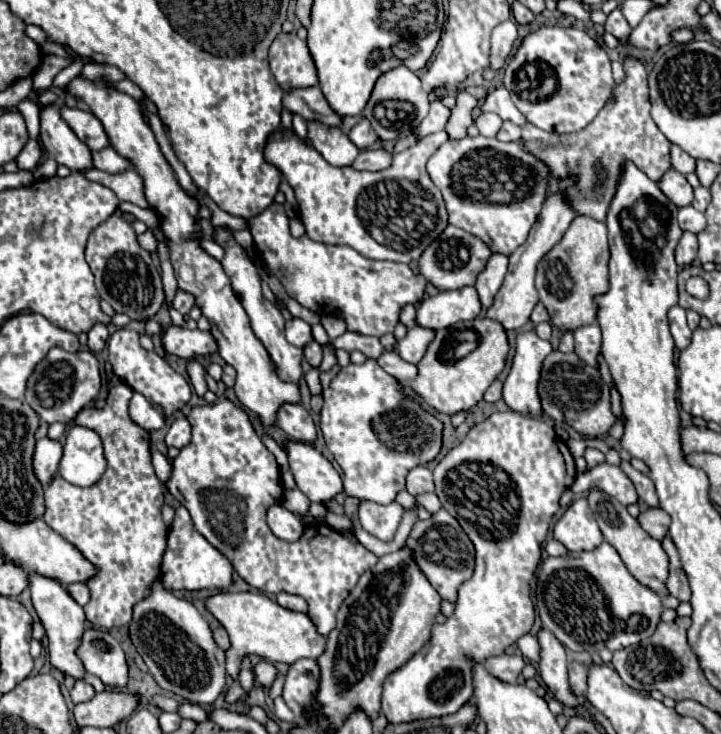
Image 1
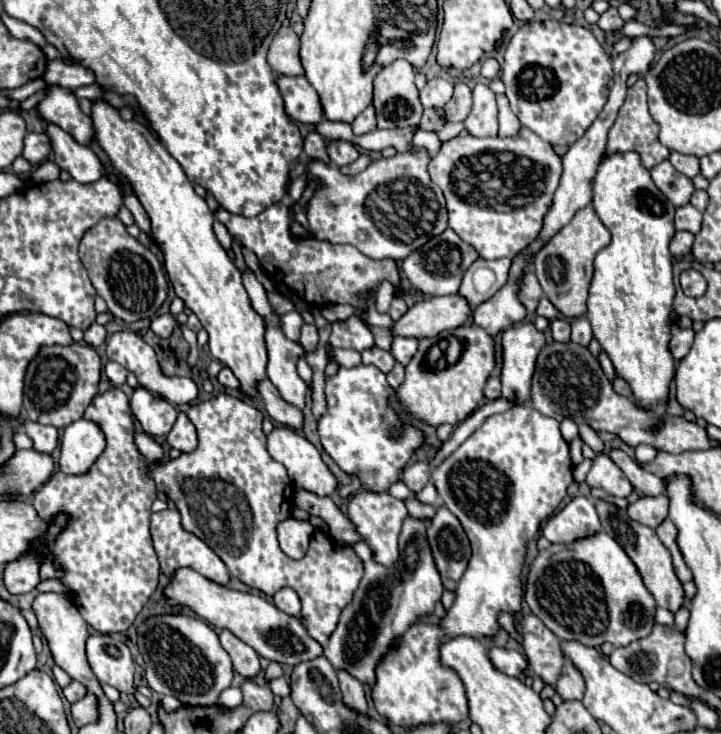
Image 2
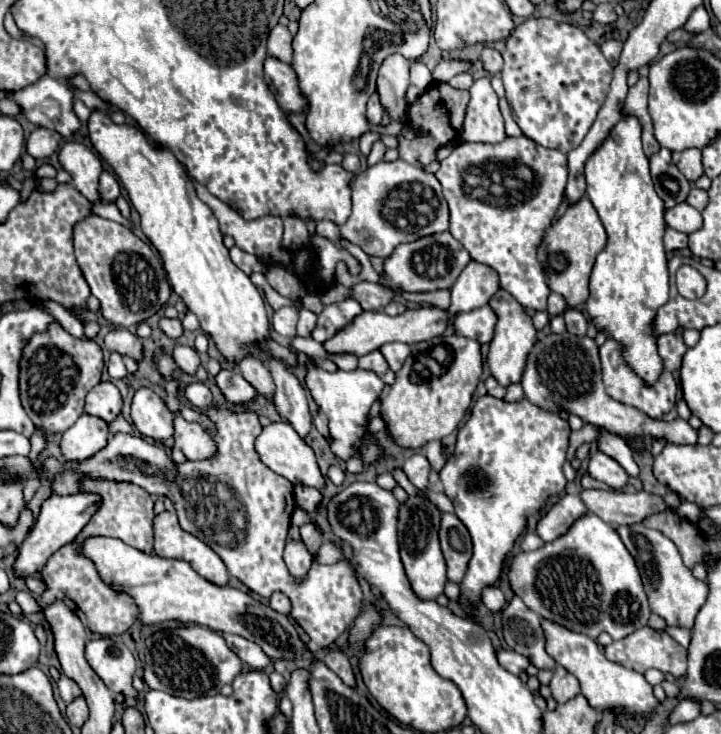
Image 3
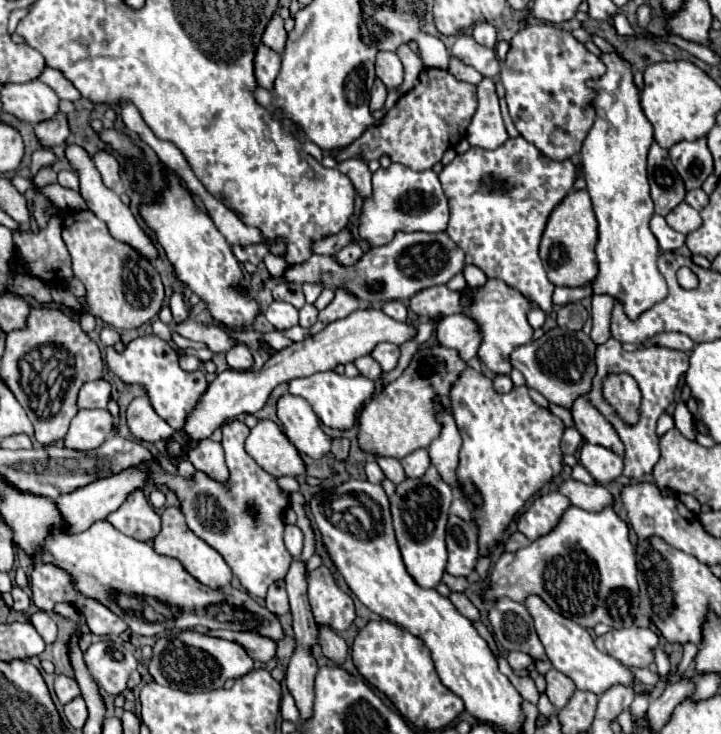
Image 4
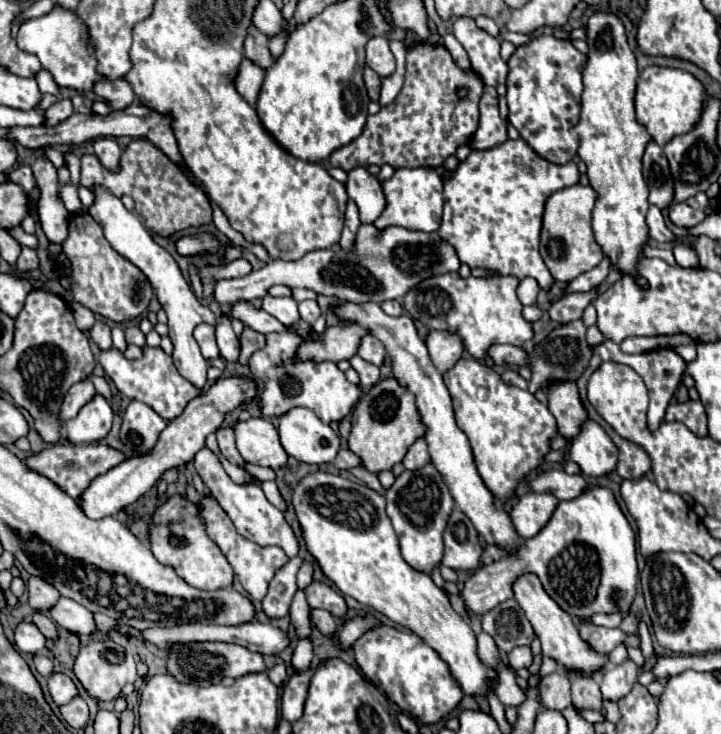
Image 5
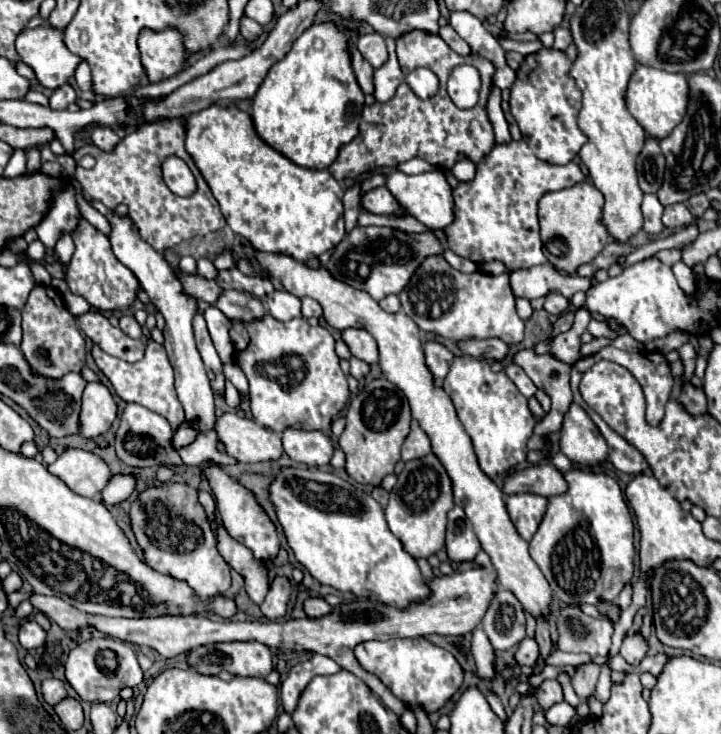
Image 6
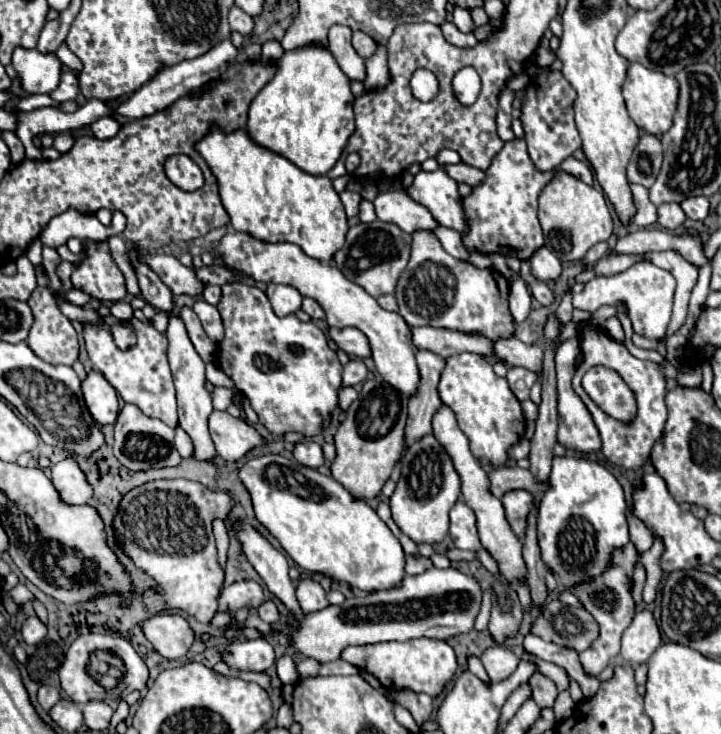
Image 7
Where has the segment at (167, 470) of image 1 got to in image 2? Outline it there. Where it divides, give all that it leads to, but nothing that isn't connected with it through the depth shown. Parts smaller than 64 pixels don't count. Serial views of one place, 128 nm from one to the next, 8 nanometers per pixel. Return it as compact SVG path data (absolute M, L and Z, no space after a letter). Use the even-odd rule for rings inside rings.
M138 430L136 432L136 446L138 446L138 450L146 456L146 460L150 462L150 464L158 464L160 460L164 460L164 450L162 450L162 446L158 444L158 442L154 442L148 434L144 434L142 430Z

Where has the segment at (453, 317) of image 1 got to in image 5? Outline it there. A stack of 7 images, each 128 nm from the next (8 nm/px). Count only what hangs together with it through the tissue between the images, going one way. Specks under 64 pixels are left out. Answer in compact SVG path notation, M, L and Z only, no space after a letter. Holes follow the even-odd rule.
M338 324L338 326L328 326L318 338L304 340L300 348L296 350L296 360L312 360L312 362L340 362L340 360L350 360L358 346L360 340L370 334L364 326L360 324ZM242 376L218 378L204 394L190 400L178 418L168 422L168 428L160 434L160 440L156 442L156 448L152 448L152 452L148 452L144 456L128 458L122 464L108 470L104 476L98 476L96 480L92 480L92 484L84 490L84 496L78 498L82 512L92 520L116 516L116 512L120 512L122 508L136 502L142 494L146 494L160 480L160 476L166 470L188 464L196 456L196 452L204 448L206 436L220 428L226 414L230 414L232 410L236 410L244 404L250 404L254 400L254 396L256 396L254 378L242 378Z

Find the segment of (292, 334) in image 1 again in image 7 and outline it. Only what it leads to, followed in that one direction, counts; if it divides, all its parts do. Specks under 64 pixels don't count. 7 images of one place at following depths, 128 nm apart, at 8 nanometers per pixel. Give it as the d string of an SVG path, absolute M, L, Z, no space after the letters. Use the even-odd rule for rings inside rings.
M268 284L268 300L276 312L276 316L288 316L288 314L296 314L300 310L302 304L302 296L296 288L292 286L284 286L284 284Z

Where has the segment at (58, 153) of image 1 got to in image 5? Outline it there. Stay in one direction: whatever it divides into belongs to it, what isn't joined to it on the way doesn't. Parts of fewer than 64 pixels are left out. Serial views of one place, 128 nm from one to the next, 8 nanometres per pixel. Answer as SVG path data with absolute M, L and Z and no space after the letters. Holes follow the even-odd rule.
M96 186L92 188L92 194L94 194L94 204L88 208L88 214L102 226L104 230L104 236L106 240L110 242L110 246L122 254L124 258L128 258L132 264L136 264L144 274L146 278L150 280L162 308L166 310L168 314L168 328L170 328L170 340L174 344L174 364L178 368L178 372L188 378L194 386L202 388L207 382L207 370L208 366L206 360L203 358L199 346L192 336L192 330L200 324L200 322L208 322L208 324L216 324L216 314L202 306L192 288L188 286L188 282L184 280L178 264L174 262L174 258L162 248L158 246L150 232L146 230L146 226L138 220L138 216L130 210L126 210L126 206L122 204L122 200L118 196L114 196L112 192L108 192L108 188L104 186ZM246 326L246 328L242 330L240 342L242 342L242 354L240 354L240 364L246 364L246 362L250 360L250 356L252 356L252 352L256 352L256 350L264 348L264 344L266 344L266 336Z

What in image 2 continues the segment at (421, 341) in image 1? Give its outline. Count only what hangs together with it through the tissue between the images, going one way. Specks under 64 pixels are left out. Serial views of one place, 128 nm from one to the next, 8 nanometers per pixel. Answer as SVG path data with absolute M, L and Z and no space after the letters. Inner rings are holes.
M396 336L392 342L392 356L402 366L406 366L412 360L412 356L416 354L416 348L418 348L418 340L408 340L404 336Z

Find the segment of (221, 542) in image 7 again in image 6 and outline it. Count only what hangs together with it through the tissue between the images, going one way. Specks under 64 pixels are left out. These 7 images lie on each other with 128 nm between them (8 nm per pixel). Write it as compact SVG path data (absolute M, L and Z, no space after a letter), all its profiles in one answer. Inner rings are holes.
M200 490L200 492L198 492L198 500L200 500L200 504L204 506L208 518L210 518L210 520L216 520L216 518L214 518L216 506L214 506L214 498L212 498L212 494L210 494L208 490Z

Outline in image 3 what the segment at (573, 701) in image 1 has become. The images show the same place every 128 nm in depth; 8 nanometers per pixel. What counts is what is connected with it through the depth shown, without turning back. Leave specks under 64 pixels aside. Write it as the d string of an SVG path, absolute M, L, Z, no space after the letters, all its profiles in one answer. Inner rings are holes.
M518 596L508 602L508 606L500 612L502 616L502 630L506 644L528 656L530 662L538 670L554 670L556 662L546 652L544 644L544 630L542 620L536 612L532 612Z

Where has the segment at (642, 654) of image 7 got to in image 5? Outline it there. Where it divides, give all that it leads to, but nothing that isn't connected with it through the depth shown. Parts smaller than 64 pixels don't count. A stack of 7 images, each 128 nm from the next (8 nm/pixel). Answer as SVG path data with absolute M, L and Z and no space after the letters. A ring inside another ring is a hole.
M632 660L624 662L620 666L612 666L610 670L606 670L602 686L600 686L602 698L610 700L610 702L622 700L636 684L636 678L638 678L638 666Z

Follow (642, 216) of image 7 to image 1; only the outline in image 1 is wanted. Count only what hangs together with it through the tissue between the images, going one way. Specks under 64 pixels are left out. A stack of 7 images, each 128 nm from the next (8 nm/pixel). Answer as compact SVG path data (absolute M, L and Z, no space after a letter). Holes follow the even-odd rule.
M684 232L684 236L682 236L680 242L678 242L678 248L676 248L676 262L678 262L678 266L680 266L680 268L690 266L690 264L696 260L696 252L698 252L696 234Z

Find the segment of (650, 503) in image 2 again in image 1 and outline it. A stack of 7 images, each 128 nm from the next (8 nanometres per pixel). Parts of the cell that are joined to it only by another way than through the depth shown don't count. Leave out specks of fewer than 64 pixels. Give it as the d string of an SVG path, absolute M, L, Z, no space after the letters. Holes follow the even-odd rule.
M648 508L646 512L642 512L638 516L638 522L652 538L656 538L660 542L668 536L670 520L668 520L668 514L662 508Z

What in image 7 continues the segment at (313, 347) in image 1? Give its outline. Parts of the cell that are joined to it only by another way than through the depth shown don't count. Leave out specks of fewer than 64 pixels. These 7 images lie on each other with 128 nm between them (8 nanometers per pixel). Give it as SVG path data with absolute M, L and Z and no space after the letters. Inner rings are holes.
M304 298L304 302L302 302L302 310L304 310L312 320L320 320L320 318L324 318L324 310L322 310L320 304L318 304L316 300L312 300L312 298Z

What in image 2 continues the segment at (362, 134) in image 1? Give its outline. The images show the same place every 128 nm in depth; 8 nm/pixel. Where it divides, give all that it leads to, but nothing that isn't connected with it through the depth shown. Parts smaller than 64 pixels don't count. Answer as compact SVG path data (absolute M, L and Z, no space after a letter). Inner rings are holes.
M368 106L360 116L356 116L356 120L352 122L352 128L354 128L356 136L362 136L362 134L368 134L368 132L376 130L376 112L374 112L374 108Z

